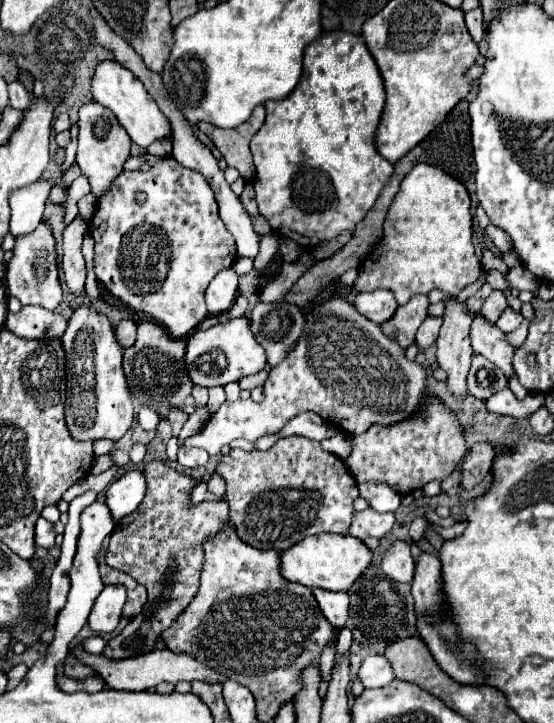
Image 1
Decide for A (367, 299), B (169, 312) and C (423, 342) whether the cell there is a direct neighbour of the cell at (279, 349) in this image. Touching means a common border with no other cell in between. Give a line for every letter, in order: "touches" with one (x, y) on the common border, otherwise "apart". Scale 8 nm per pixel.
A: apart
B: apart
C: apart

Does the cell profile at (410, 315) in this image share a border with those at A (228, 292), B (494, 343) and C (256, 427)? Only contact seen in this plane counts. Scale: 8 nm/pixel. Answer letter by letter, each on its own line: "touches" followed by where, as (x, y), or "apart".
A: apart
B: apart
C: touches (391, 338)

